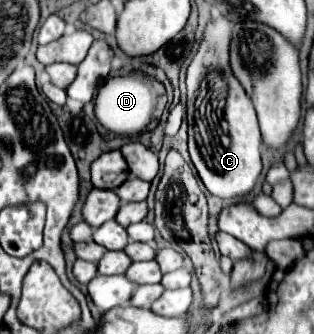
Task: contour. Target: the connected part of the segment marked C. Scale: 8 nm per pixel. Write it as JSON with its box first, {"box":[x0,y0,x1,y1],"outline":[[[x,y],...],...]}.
{"box":[186,18,262,202],"outline":[[[218,18],[206,26],[204,40],[186,70],[188,86],[188,152],[210,194],[238,202],[248,196],[262,174],[262,140],[254,106],[228,64],[230,22]]]}

